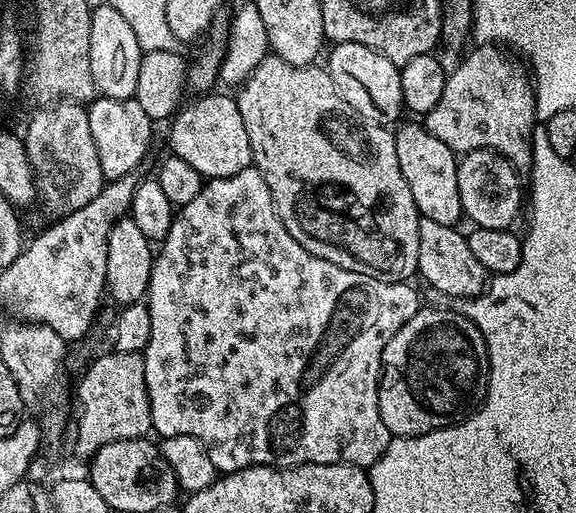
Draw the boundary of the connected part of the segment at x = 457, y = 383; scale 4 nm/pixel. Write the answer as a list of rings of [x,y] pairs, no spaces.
[[[422,305],[383,348],[381,380],[377,384],[379,416],[383,424],[387,424],[390,435],[418,438],[421,434],[442,430],[445,426],[455,426],[468,418],[485,401],[488,387],[487,344],[477,325],[460,309],[444,310],[441,306]]]

